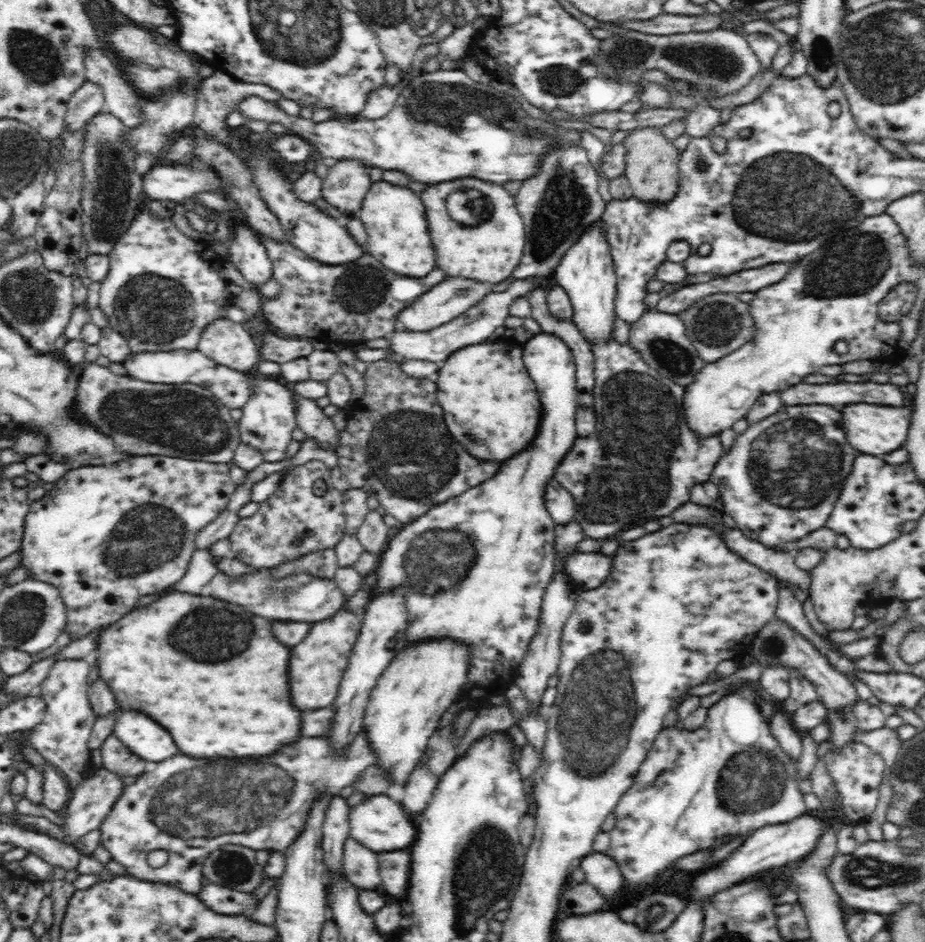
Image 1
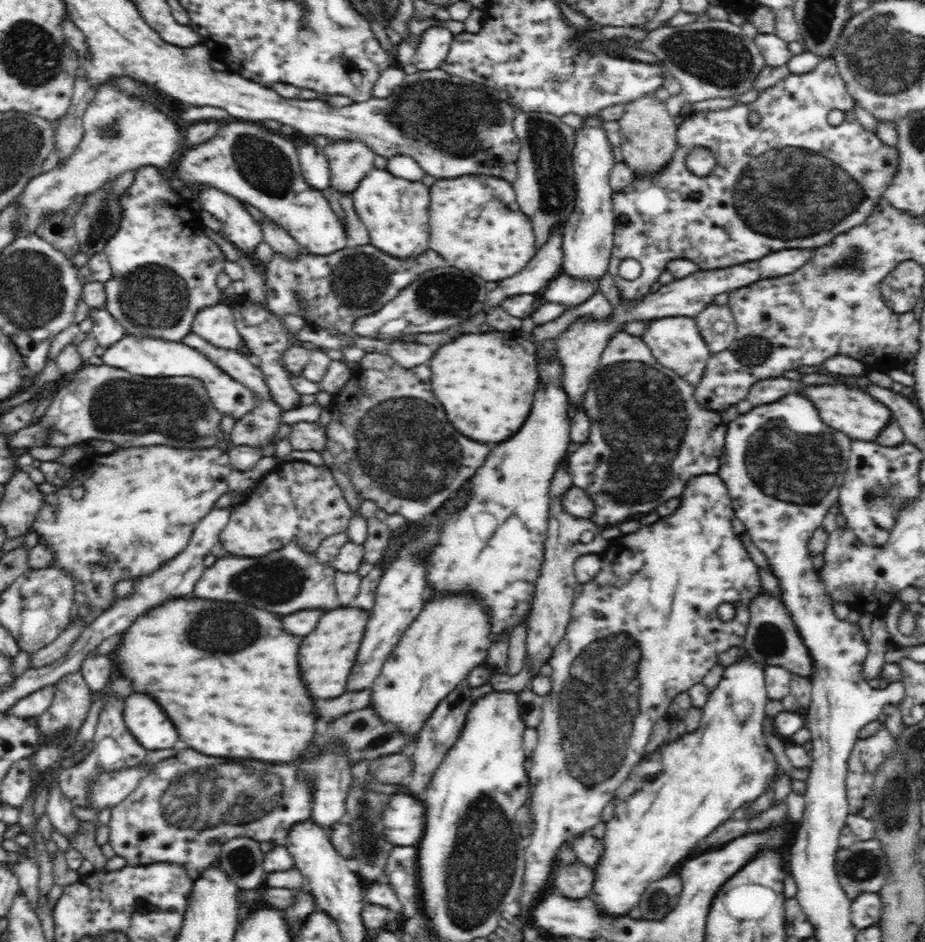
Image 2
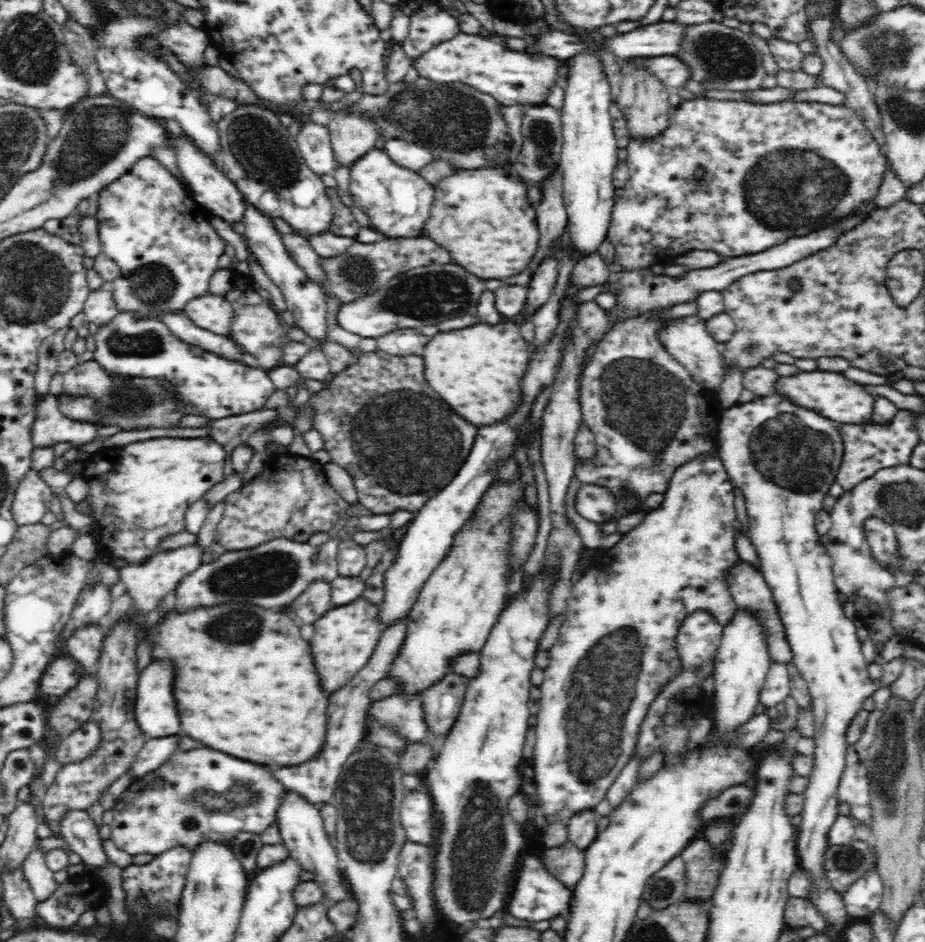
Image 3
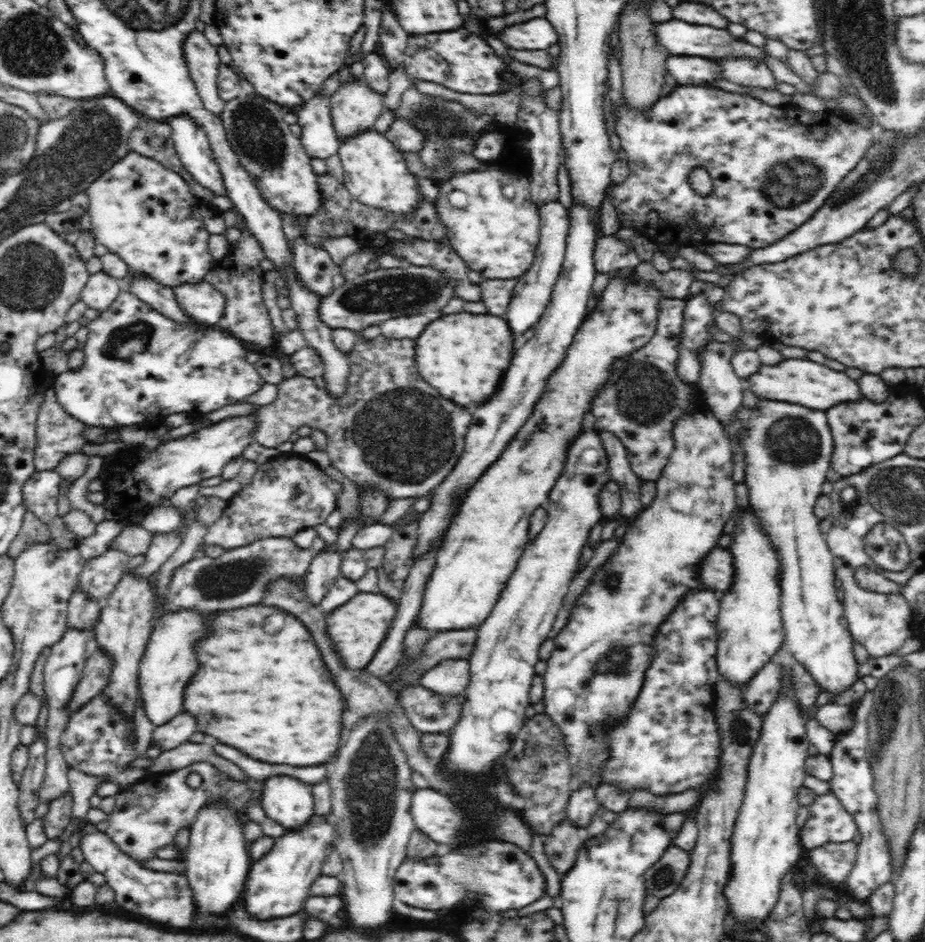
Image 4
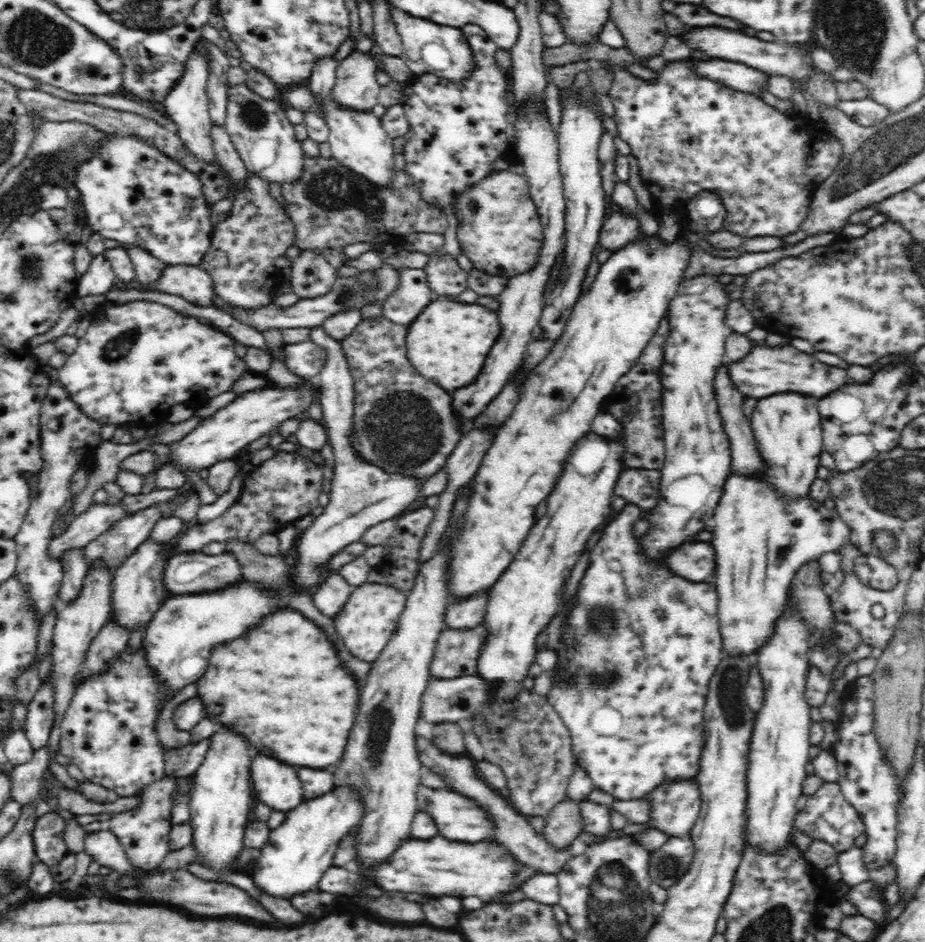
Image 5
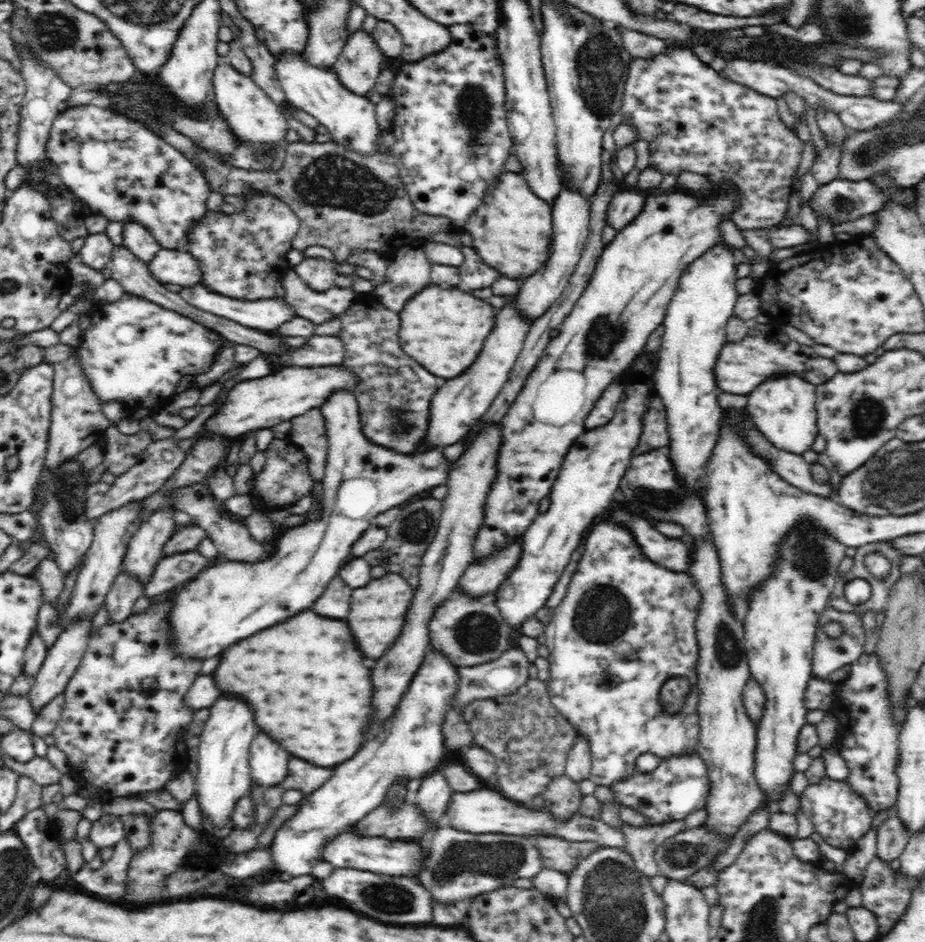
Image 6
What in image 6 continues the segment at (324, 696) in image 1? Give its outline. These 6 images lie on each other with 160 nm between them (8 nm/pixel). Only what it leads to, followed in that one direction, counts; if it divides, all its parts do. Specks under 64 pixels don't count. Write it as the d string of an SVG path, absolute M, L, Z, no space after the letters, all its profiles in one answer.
M387 573L384 577L371 580L366 588L356 588L350 600L350 612L346 622L350 622L352 636L366 658L380 658L382 648L388 648L388 642L394 642L404 628L406 615L410 612L414 600L414 587L410 586L402 575Z

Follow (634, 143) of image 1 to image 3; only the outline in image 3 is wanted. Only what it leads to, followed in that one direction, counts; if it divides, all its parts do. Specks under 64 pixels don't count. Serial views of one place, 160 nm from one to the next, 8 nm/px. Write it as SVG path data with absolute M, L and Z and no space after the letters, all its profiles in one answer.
M644 57L628 58L620 63L623 78L617 106L626 119L631 138L656 138L669 128L671 106L668 98L671 89L646 71L644 65L640 65L640 60L644 60Z

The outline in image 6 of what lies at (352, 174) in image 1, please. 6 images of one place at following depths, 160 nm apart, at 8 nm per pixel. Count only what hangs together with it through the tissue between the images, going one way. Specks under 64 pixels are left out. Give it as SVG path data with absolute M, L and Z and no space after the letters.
M358 28L349 34L342 53L333 65L338 81L354 95L367 97L378 76L383 72L385 55L374 37Z

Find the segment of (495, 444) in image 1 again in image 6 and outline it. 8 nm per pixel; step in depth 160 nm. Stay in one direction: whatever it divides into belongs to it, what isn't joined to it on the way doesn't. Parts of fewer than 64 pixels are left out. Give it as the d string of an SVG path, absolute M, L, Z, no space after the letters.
M430 284L420 294L414 294L406 302L406 306L402 308L402 312L399 312L399 341L402 350L408 356L412 356L414 360L418 361L418 364L422 364L434 376L441 376L444 379L460 376L478 358L478 352L482 350L486 336L492 333L495 325L496 310L497 308L488 304L485 300L478 297L474 298L470 294L464 294L458 288L440 288L439 284L436 284L436 286Z

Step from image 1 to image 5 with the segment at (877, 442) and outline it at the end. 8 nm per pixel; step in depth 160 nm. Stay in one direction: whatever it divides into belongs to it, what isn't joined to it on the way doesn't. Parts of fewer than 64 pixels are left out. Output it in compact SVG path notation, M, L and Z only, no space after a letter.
M763 342L753 345L750 354L746 354L742 360L727 363L728 375L734 381L734 387L738 387L738 391L745 397L760 399L778 392L802 392L806 396L824 398L848 382L846 370L822 364L814 356L800 352L791 344L770 347L758 343Z

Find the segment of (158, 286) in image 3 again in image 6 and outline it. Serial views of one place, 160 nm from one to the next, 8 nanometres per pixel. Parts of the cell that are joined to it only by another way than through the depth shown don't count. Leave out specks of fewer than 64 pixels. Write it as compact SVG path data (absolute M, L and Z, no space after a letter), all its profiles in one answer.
M93 105L68 109L61 107L59 116L54 120L49 140L46 142L46 154L48 160L55 167L56 173L64 181L65 186L78 197L79 201L86 207L86 211L97 212L97 214L107 216L109 222L114 222L114 220L116 222L130 222L130 220L141 222L141 225L151 232L151 235L157 240L161 248L181 249L182 252L189 252L188 234L192 226L197 221L201 221L207 212L206 202L211 192L209 183L198 167L182 152L166 143L166 141L154 132L150 132L141 122L133 122L125 118L123 114L116 114L110 108L105 109Z

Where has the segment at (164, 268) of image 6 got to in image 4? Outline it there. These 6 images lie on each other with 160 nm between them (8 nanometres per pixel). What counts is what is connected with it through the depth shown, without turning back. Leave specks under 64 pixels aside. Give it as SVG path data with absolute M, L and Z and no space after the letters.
M205 280L196 284L186 282L174 286L173 291L181 308L198 324L220 327L226 301L224 295L212 284Z

